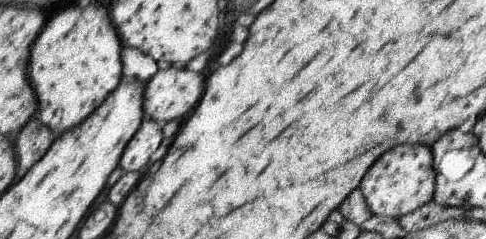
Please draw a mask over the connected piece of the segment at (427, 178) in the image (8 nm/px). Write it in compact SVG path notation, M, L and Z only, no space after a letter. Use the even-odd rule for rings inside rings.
M398 146L396 150L388 150L372 170L368 170L368 178L364 178L364 186L359 186L363 197L373 214L399 220L408 213L433 200L435 194L434 152L428 146Z

